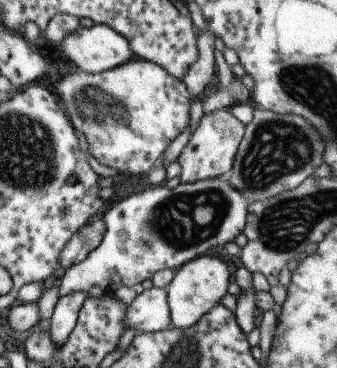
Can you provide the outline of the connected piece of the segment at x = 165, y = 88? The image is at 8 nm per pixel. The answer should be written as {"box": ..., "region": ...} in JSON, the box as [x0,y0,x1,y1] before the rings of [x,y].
{"box":[53,57,193,175],"region":[[[137,57],[99,73],[77,70],[63,73],[53,94],[62,104],[87,154],[92,155],[97,163],[129,175],[145,175],[156,164],[167,145],[187,126],[193,100],[180,79],[171,77],[159,65]]]}

